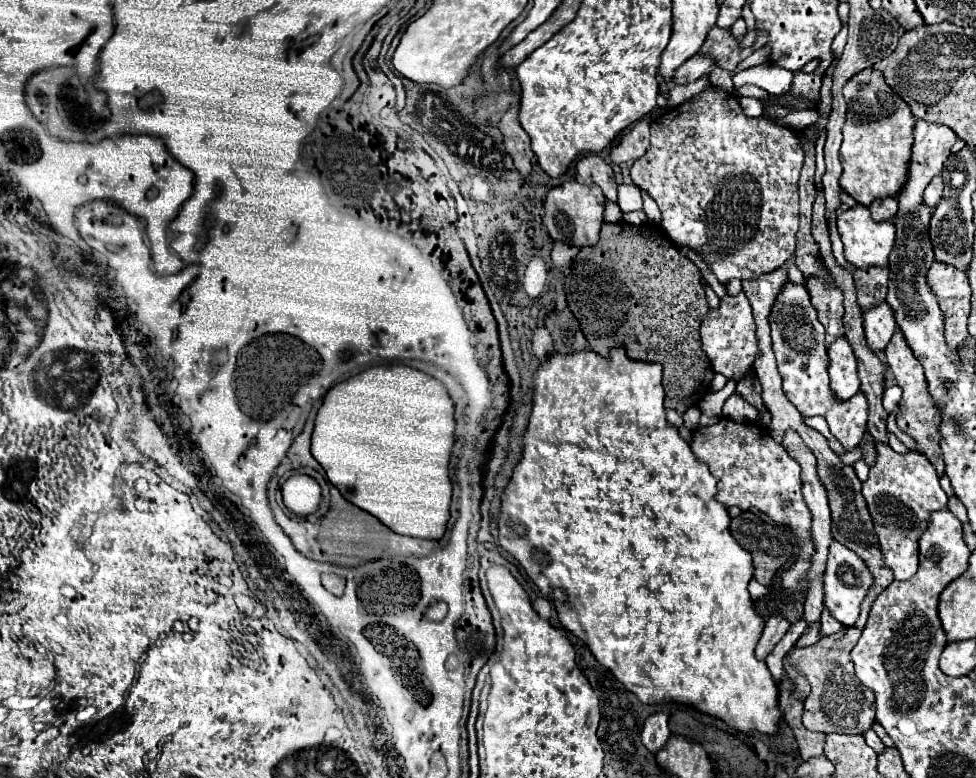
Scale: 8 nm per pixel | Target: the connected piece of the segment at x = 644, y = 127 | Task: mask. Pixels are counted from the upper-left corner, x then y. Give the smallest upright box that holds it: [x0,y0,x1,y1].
[610,118,650,164]

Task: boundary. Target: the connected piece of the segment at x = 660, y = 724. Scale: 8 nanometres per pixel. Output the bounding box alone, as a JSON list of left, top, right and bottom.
[642,712,670,752]

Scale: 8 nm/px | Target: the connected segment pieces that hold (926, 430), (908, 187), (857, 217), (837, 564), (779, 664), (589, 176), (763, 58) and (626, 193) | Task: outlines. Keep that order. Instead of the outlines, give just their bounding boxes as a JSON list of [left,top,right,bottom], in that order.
[[884,330,944,476],[892,120,956,220],[838,206,896,268],[824,540,872,626],[766,618,804,682],[576,154,616,202],[738,46,770,70],[618,184,642,212]]

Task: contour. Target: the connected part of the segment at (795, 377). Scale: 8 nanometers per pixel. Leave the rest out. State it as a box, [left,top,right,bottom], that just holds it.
[770,282,868,450]

